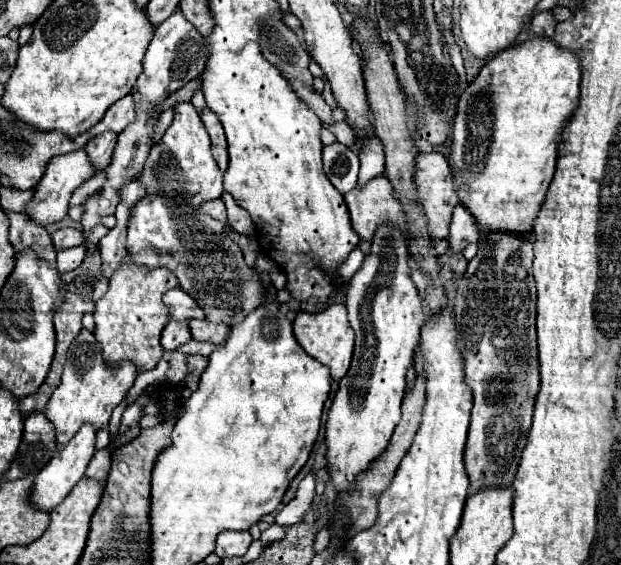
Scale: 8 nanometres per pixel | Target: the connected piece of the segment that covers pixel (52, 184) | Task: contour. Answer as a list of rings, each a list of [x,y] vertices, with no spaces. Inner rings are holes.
[[[81,148],[81,150],[75,150],[75,152],[69,152],[69,154],[61,154],[61,156],[53,156],[47,164],[47,170],[41,178],[41,182],[37,184],[35,188],[35,196],[33,200],[29,202],[29,208],[25,210],[25,214],[33,216],[33,220],[41,220],[41,224],[53,224],[53,222],[59,222],[65,214],[67,214],[67,208],[69,208],[69,198],[71,194],[81,186],[85,184],[89,178],[93,178],[93,174],[97,172],[95,164],[89,160],[87,152]]]

